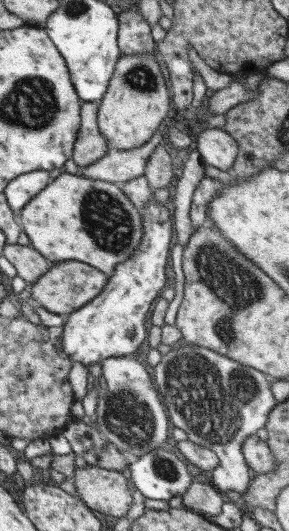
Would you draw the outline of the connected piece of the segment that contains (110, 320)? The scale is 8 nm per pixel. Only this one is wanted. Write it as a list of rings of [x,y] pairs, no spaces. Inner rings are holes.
[[[153,198],[139,213],[143,235],[134,253],[114,267],[105,287],[89,303],[69,314],[62,326],[61,349],[71,363],[79,362],[86,367],[108,357],[130,356],[145,341],[147,311],[165,285],[163,269],[169,259],[173,219],[165,205],[159,206]]]

